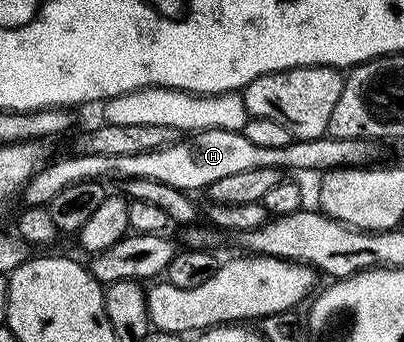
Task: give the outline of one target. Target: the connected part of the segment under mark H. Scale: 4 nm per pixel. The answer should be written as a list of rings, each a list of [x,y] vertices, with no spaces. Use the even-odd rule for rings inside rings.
[[[200,129],[194,135],[188,136],[186,139],[173,143],[171,146],[161,146],[157,150],[143,151],[141,154],[125,154],[117,155],[116,157],[110,157],[109,155],[68,155],[69,157],[63,157],[60,161],[55,161],[46,164],[38,173],[32,177],[31,182],[29,182],[26,187],[23,188],[21,194],[22,200],[27,200],[26,204],[31,207],[47,207],[50,206],[51,200],[54,199],[61,191],[65,191],[65,187],[73,187],[74,185],[79,185],[82,181],[103,181],[108,179],[107,177],[123,177],[122,179],[130,179],[136,177],[137,179],[155,179],[157,183],[169,183],[169,187],[177,187],[184,191],[192,191],[191,189],[203,189],[203,191],[210,190],[213,183],[217,183],[217,179],[226,179],[229,175],[237,175],[241,171],[257,171],[258,169],[277,169],[286,171],[286,169],[319,169],[318,171],[330,171],[333,169],[338,169],[340,167],[350,166],[352,163],[359,163],[362,157],[371,157],[375,153],[376,146],[372,144],[370,140],[367,139],[337,139],[336,137],[322,136],[317,139],[309,139],[308,141],[297,141],[292,140],[285,147],[261,147],[258,143],[251,142],[250,139],[245,139],[245,135],[241,131],[225,131],[224,129]]]

